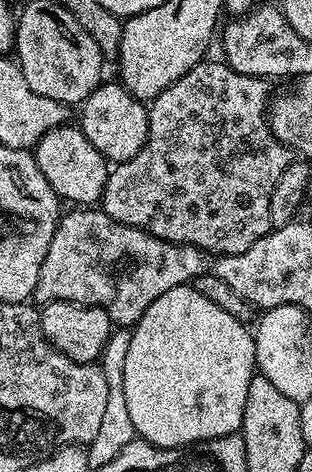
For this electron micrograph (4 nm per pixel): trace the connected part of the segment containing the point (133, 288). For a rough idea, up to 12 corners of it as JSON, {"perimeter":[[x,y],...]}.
{"perimeter":[[72,208],[37,303],[100,306],[131,328],[209,255]]}

